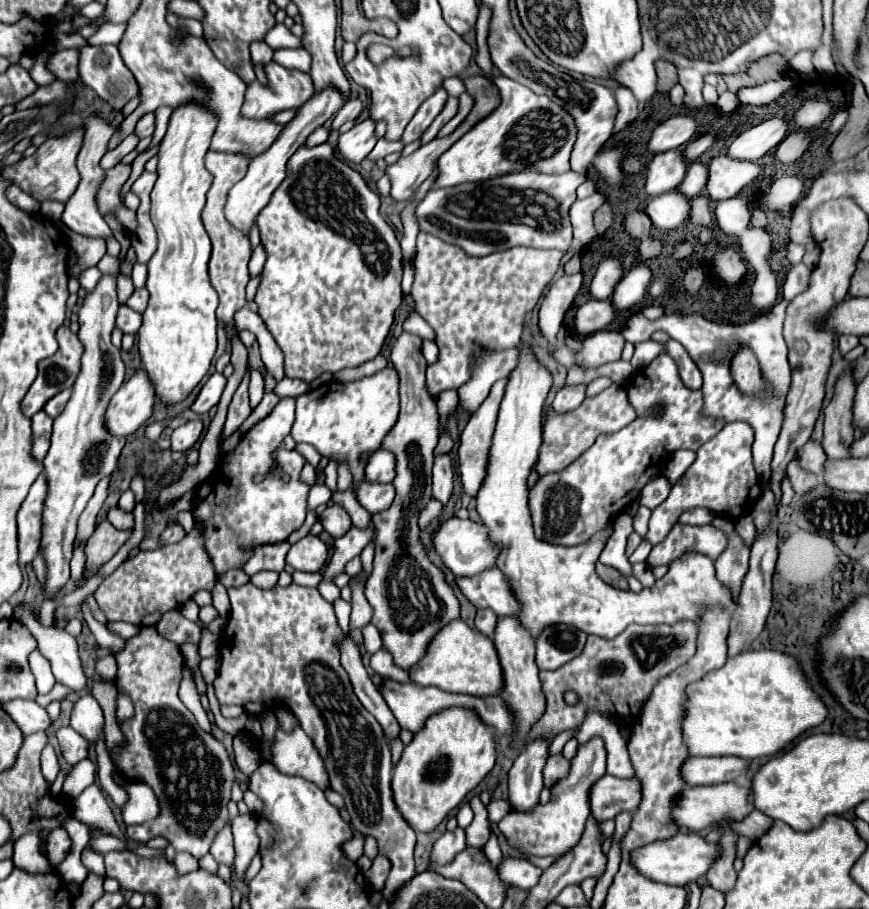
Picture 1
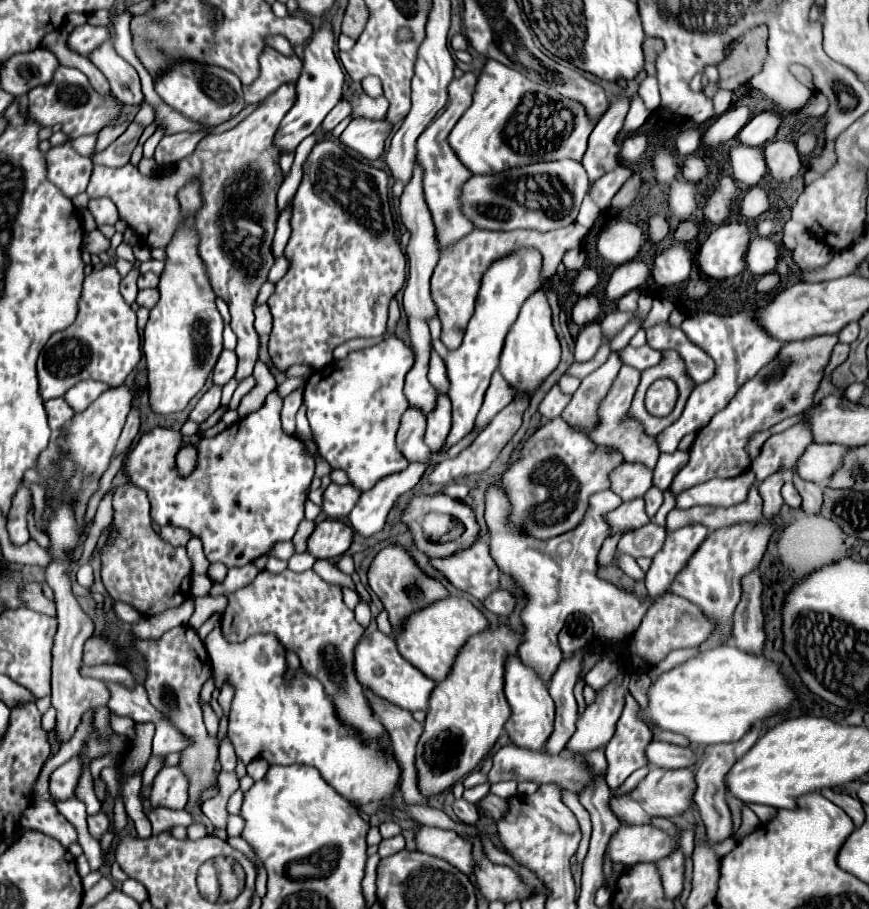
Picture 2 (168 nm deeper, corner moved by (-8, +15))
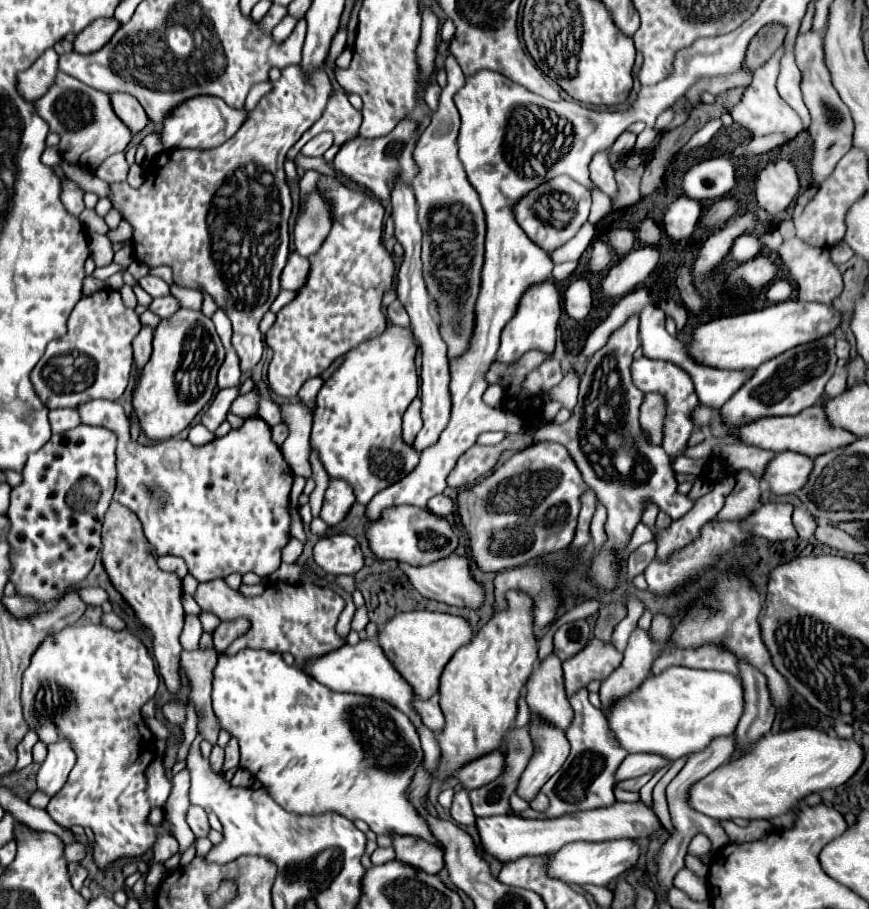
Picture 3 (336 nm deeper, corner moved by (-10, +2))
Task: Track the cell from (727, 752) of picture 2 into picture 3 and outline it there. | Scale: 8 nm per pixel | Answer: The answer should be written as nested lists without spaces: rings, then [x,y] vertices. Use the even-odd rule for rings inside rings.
[[[745,661],[739,663],[741,669],[741,679],[743,679],[743,701],[745,701],[745,711],[741,715],[741,721],[737,725],[737,745],[735,749],[743,749],[745,745],[757,741],[763,737],[775,719],[775,709],[769,701],[769,689],[765,687],[765,677]]]

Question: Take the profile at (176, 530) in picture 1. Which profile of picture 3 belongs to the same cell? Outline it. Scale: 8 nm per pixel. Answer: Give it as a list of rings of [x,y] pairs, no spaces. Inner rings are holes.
[[[157,557],[157,563],[163,571],[167,573],[175,573],[179,579],[183,579],[187,575],[187,569],[185,569],[185,563],[179,561],[179,557]]]

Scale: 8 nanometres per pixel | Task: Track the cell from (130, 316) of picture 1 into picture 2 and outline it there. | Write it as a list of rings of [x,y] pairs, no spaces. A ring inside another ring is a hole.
[[[139,290],[139,294],[137,294],[137,304],[141,306],[141,308],[147,308],[147,310],[151,310],[155,304],[157,304],[157,298],[159,296],[159,292],[157,290]]]

